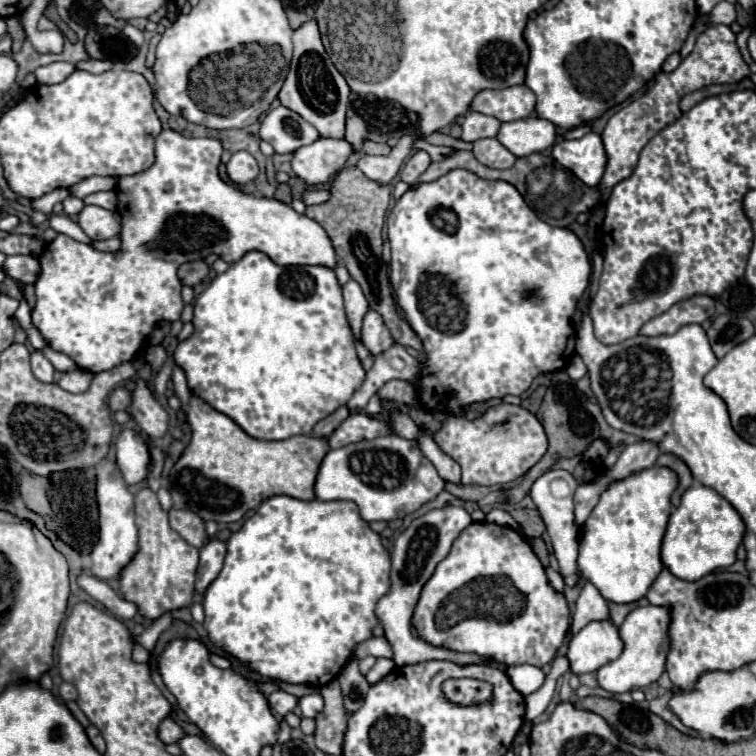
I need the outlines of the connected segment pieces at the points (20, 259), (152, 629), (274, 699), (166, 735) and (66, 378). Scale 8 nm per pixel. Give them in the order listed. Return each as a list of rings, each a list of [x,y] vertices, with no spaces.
[[[9,255],[1,267],[5,275],[21,281],[21,283],[35,283],[39,279],[39,261],[31,255]]]
[[[165,613],[163,617],[159,617],[159,621],[155,621],[153,625],[149,625],[149,629],[147,629],[145,633],[141,633],[141,635],[133,635],[131,639],[133,639],[133,643],[139,643],[139,645],[143,645],[149,653],[153,653],[155,643],[157,643],[157,637],[159,637],[169,625],[171,625],[171,615]]]
[[[281,689],[273,691],[273,693],[267,697],[267,701],[269,701],[271,709],[273,709],[275,713],[279,713],[279,715],[287,715],[287,713],[293,711],[295,705],[297,705],[297,697],[293,697],[293,695],[289,695],[289,693],[281,691]]]
[[[165,717],[165,719],[159,723],[157,733],[159,733],[159,739],[161,739],[163,743],[175,743],[175,741],[179,741],[179,737],[185,735],[183,727],[177,725],[171,717]]]
[[[75,369],[75,371],[69,371],[69,373],[63,373],[59,385],[69,391],[69,393],[83,393],[89,389],[91,385],[91,379],[93,375],[89,371],[83,371],[83,369]]]

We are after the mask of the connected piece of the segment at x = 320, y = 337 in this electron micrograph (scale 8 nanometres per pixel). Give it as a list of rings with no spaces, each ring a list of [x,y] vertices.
[[[249,251],[237,263],[233,263],[225,273],[217,275],[209,283],[209,287],[197,297],[193,325],[195,325],[193,335],[189,339],[181,341],[177,345],[177,349],[175,349],[175,353],[173,353],[175,365],[185,371],[187,385],[193,391],[193,395],[205,399],[211,407],[215,407],[217,411],[221,411],[227,417],[231,417],[245,433],[249,433],[255,439],[273,439],[273,441],[279,441],[279,439],[289,439],[289,437],[299,435],[299,433],[301,435],[309,435],[317,421],[325,419],[337,407],[345,405],[351,399],[351,395],[365,381],[365,369],[363,369],[363,365],[361,365],[361,361],[357,357],[355,339],[353,339],[349,321],[345,317],[341,287],[337,283],[335,271],[331,271],[327,267],[311,267],[311,265],[305,265],[305,267],[281,267],[281,265],[273,263],[265,253],[261,253],[261,251]]]

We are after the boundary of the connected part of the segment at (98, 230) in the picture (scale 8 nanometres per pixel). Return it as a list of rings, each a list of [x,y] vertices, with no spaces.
[[[87,205],[79,213],[79,225],[93,241],[111,239],[121,231],[121,215],[97,205]]]

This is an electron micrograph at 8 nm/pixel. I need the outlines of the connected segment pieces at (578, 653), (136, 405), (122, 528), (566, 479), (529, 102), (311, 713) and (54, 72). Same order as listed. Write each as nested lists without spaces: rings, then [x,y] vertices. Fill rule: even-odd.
[[[609,619],[591,621],[577,635],[573,635],[567,647],[571,671],[577,675],[597,671],[599,667],[617,659],[621,653],[623,641],[619,627]]]
[[[147,383],[137,385],[133,391],[133,403],[131,403],[131,415],[139,423],[139,427],[153,439],[159,439],[169,429],[169,415],[167,411],[155,401],[151,395]]]
[[[103,461],[95,467],[95,497],[99,507],[99,543],[91,551],[93,575],[99,579],[117,579],[119,569],[137,553],[137,527],[133,511],[133,495],[127,489],[115,461]]]
[[[551,469],[547,473],[543,473],[529,491],[529,497],[533,499],[539,515],[545,521],[555,557],[559,561],[561,567],[561,575],[565,577],[567,585],[575,585],[577,583],[577,547],[579,547],[579,527],[573,523],[573,493],[577,489],[577,481],[569,471],[563,469]]]
[[[513,85],[505,89],[485,89],[475,95],[469,111],[497,117],[499,121],[517,121],[533,115],[535,93],[527,85]]]
[[[313,691],[299,699],[299,707],[303,711],[303,717],[315,717],[319,711],[323,711],[323,697],[319,691]]]
[[[51,63],[51,65],[39,67],[35,71],[35,77],[39,85],[55,85],[65,81],[73,71],[75,71],[75,65],[71,63]]]

